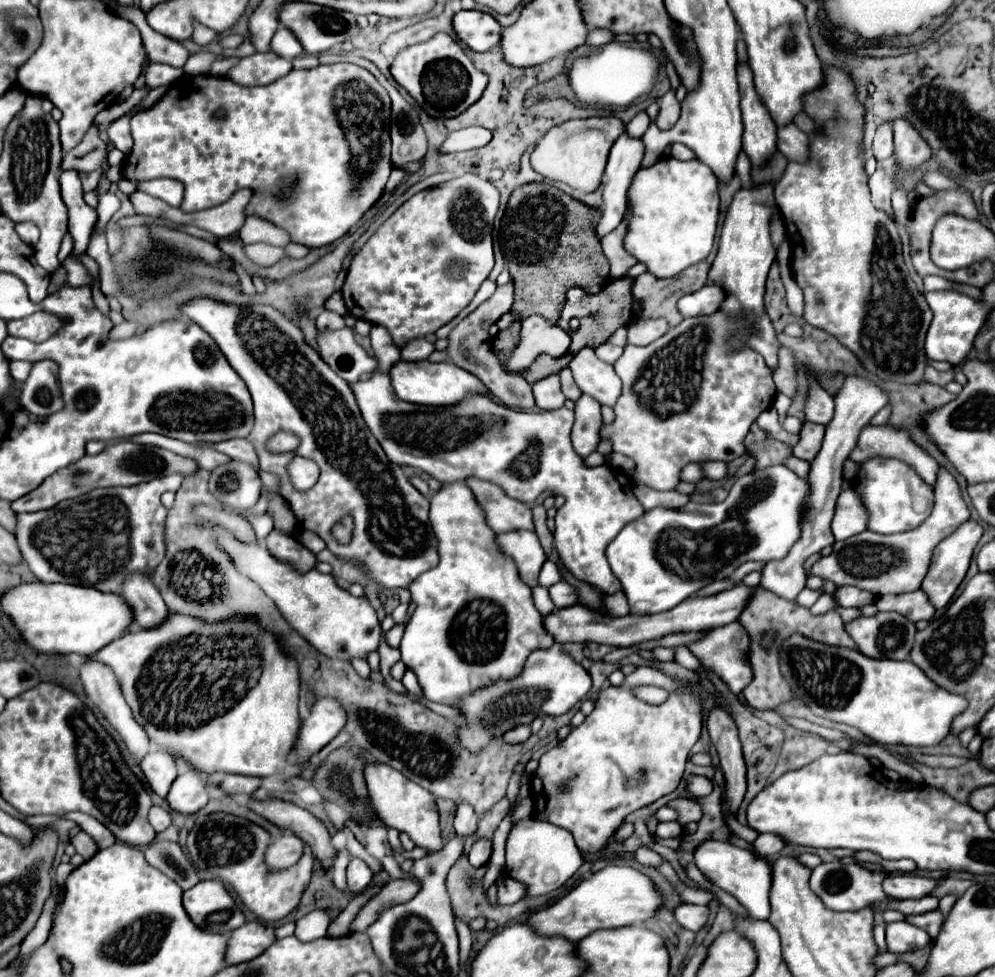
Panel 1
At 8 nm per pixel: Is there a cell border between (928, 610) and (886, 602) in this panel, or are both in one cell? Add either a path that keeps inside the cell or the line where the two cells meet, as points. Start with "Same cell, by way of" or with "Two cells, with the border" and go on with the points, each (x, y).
Same cell, by way of (907, 603)

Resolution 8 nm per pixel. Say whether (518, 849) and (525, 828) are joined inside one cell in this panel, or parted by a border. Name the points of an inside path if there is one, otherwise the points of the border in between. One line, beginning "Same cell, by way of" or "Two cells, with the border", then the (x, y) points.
Same cell, by way of (522, 839)

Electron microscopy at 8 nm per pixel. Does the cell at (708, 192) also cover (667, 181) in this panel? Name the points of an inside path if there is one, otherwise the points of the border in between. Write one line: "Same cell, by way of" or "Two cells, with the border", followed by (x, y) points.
Same cell, by way of (687, 187)

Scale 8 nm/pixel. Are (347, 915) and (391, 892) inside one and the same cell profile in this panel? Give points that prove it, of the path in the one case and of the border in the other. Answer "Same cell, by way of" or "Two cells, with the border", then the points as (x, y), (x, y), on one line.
Two cells, with the border (349, 933), (350, 923), (362, 908), (362, 905), (366, 904), (369, 898), (372, 898), (376, 893), (379, 893), (381, 887)

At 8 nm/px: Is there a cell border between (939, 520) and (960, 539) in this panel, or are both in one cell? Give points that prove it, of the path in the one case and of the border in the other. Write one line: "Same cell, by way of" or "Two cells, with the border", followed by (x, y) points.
Two cells, with the border (921, 588), (922, 581), (928, 574), (936, 545), (939, 545), (940, 541), (949, 537), (961, 524), (964, 524), (964, 521), (970, 518)

